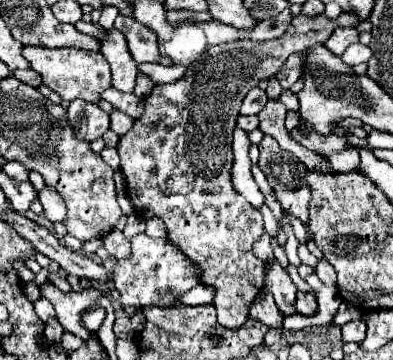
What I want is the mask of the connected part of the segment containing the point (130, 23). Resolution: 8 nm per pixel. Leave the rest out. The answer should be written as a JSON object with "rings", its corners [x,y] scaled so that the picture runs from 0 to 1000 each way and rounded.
{"rings":[[[298,47],[293,53],[293,81],[308,86],[323,108],[328,147],[349,175],[394,175],[405,169],[405,131],[399,131],[399,103],[379,75],[364,75],[349,53],[323,53],[323,47]]]}

